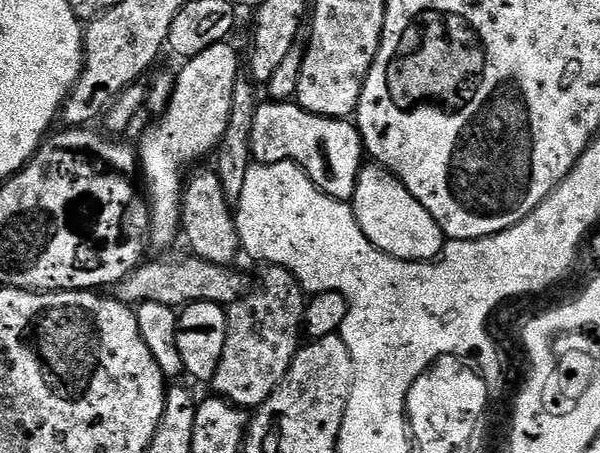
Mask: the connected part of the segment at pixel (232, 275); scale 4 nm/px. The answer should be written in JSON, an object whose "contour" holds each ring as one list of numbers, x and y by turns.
{"contour":[[192,256,177,258,174,262,149,261,142,261,130,274,116,282,111,290,112,297,126,304,157,301,174,308,184,308,190,302,216,302,219,306,228,307,243,294,241,278,229,266,216,266]]}

